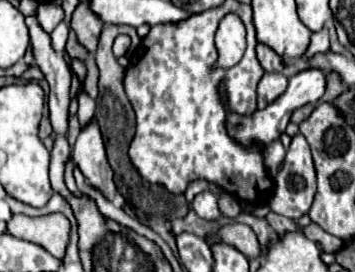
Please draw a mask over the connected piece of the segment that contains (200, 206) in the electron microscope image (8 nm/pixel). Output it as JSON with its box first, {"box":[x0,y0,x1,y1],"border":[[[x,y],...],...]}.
{"box":[191,191,221,221],"border":[[[203,191],[203,193],[195,195],[191,207],[205,221],[217,221],[221,217],[221,211],[217,207],[217,197],[213,193],[209,193],[209,191]]]}

